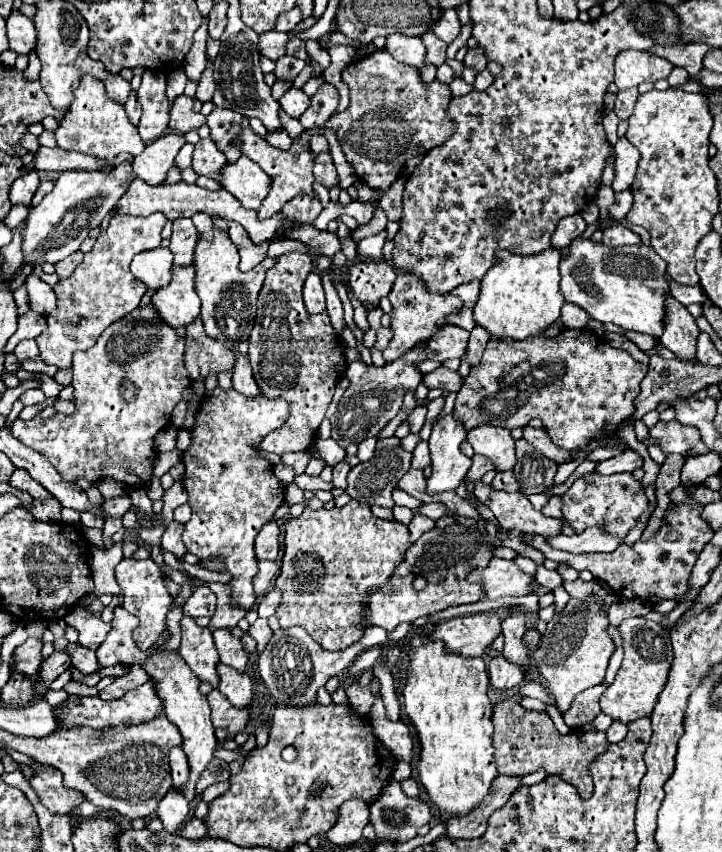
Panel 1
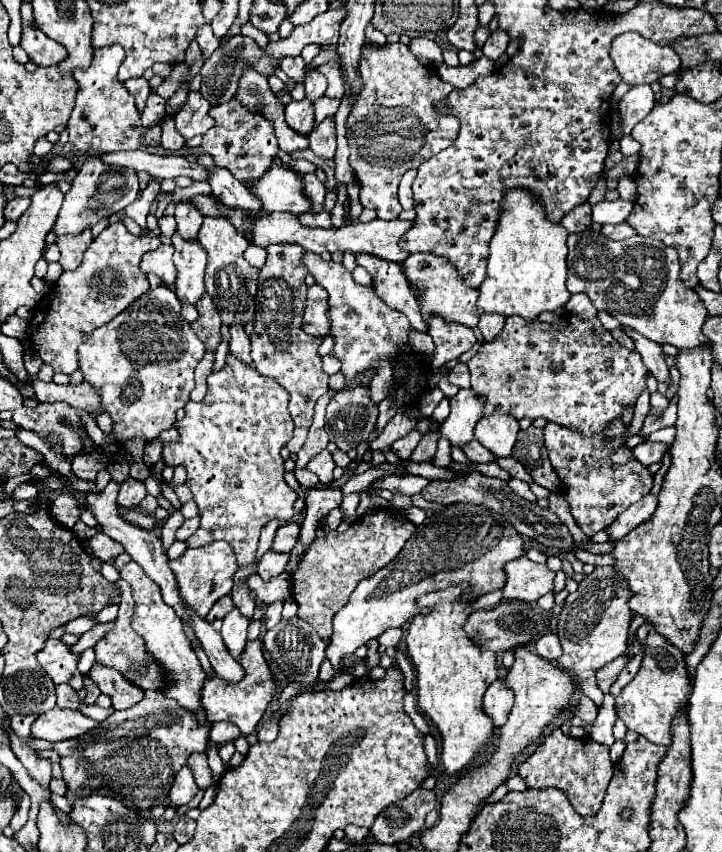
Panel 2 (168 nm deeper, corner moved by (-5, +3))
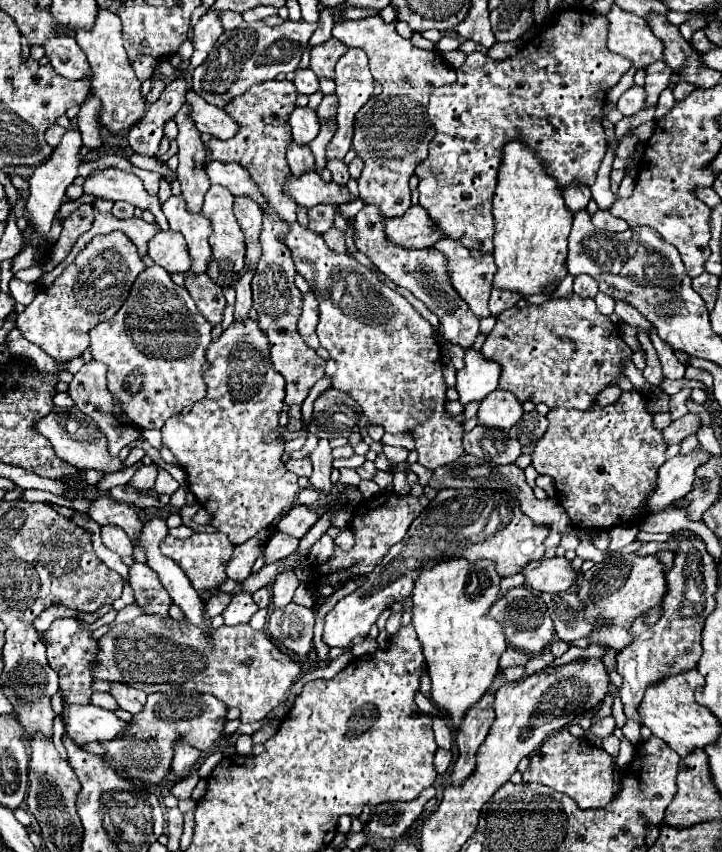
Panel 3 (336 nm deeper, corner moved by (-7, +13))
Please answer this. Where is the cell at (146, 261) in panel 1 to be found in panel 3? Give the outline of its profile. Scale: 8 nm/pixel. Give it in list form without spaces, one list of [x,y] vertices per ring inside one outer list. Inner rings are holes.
[[[160,231],[148,243],[148,255],[156,265],[168,273],[186,273],[190,269],[190,257],[184,237],[174,231]]]

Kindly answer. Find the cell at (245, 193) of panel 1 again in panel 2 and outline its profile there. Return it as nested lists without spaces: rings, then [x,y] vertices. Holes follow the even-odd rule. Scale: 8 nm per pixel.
[[[274,165],[266,171],[250,193],[262,201],[264,211],[288,211],[292,215],[310,213],[310,199],[304,191],[304,179],[282,165]]]

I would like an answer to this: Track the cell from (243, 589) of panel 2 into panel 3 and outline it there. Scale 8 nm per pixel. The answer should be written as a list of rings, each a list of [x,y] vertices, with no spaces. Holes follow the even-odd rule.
[[[264,527],[262,533],[252,537],[248,543],[242,543],[242,545],[234,547],[234,555],[232,555],[230,563],[226,565],[228,579],[236,579],[238,583],[242,583],[250,575],[254,561],[262,555],[262,549],[266,545],[266,539],[268,539],[270,531],[272,531],[270,527]]]

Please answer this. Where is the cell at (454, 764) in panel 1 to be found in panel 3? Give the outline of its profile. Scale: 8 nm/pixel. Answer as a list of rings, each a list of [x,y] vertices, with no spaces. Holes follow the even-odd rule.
[[[442,561],[432,569],[420,571],[420,577],[416,579],[416,587],[412,593],[412,625],[424,649],[428,675],[432,681],[432,703],[440,711],[446,711],[448,721],[454,729],[458,729],[464,721],[468,707],[476,705],[476,701],[480,701],[480,697],[490,689],[496,673],[500,671],[500,657],[508,649],[500,625],[496,625],[492,617],[488,617],[490,605],[498,599],[498,585],[500,575],[494,571],[492,561]]]

